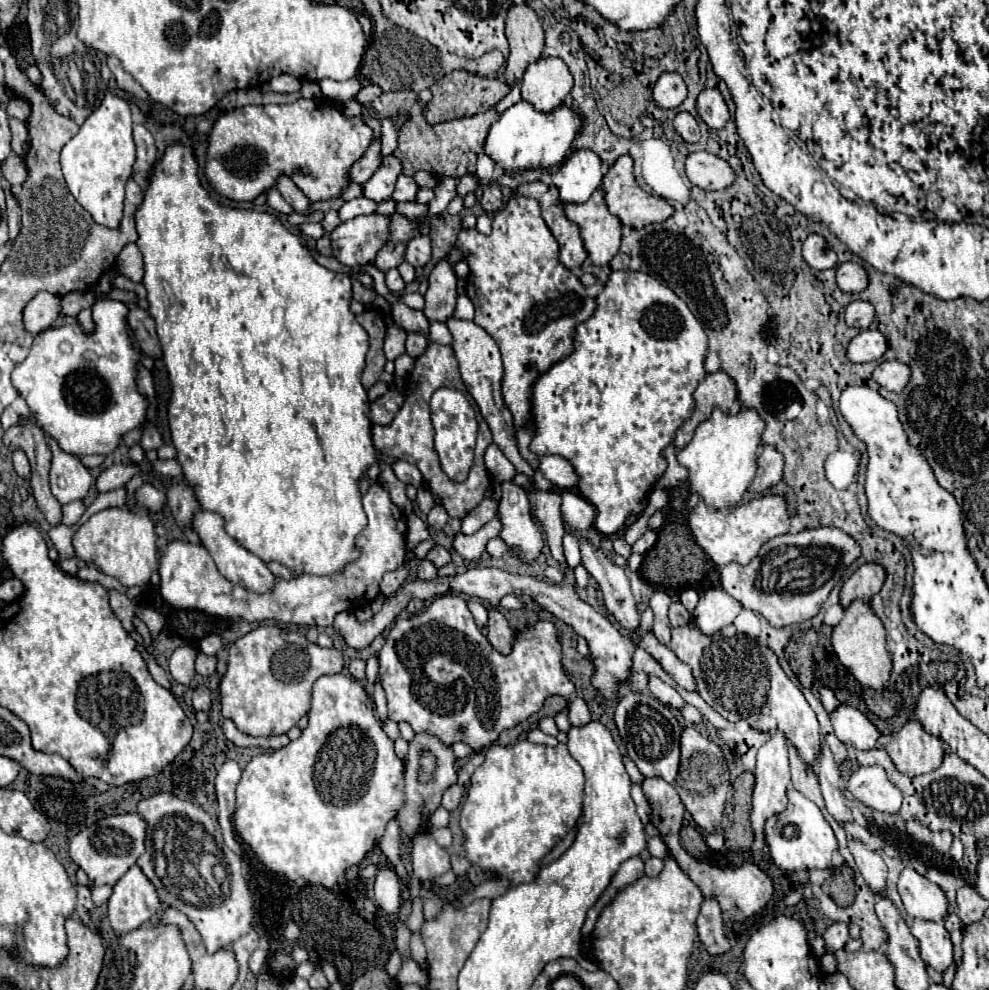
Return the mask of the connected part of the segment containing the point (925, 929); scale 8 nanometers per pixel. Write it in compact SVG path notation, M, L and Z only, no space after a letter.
M915 920L911 934L917 938L921 958L927 966L937 972L945 972L953 964L953 944L943 922Z

